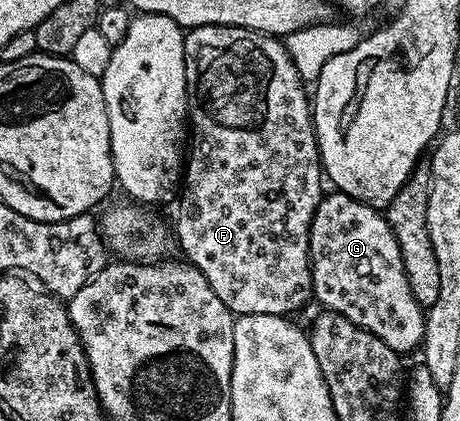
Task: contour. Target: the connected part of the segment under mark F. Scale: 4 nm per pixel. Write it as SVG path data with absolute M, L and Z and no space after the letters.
M205 24L199 28L191 28L185 33L186 41L184 42L184 62L186 63L186 106L188 109L188 155L184 160L184 179L180 184L180 199L178 204L178 232L176 228L176 244L183 252L185 259L193 264L195 268L200 270L200 274L204 274L204 278L208 278L208 286L212 286L212 290L216 290L216 298L220 298L220 302L224 302L224 306L228 306L228 310L234 313L235 317L247 316L248 314L272 314L273 316L289 317L290 312L298 312L306 303L311 303L314 287L312 286L312 274L310 273L310 223L314 217L316 206L322 201L324 195L324 173L322 171L322 161L318 159L318 140L314 136L314 122L312 119L312 100L304 89L304 82L300 78L300 74L296 70L296 66L292 62L290 52L286 48L285 43L277 36L266 36L262 32L253 32L247 28L233 28L232 26L224 26L223 24Z

